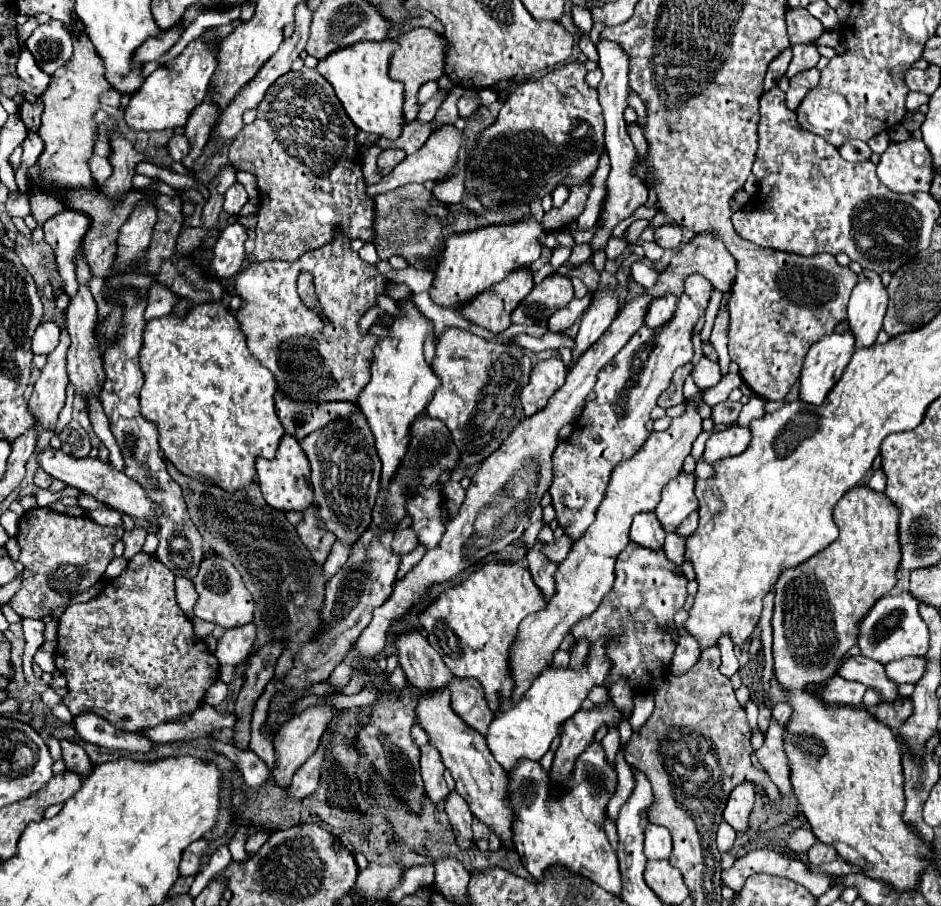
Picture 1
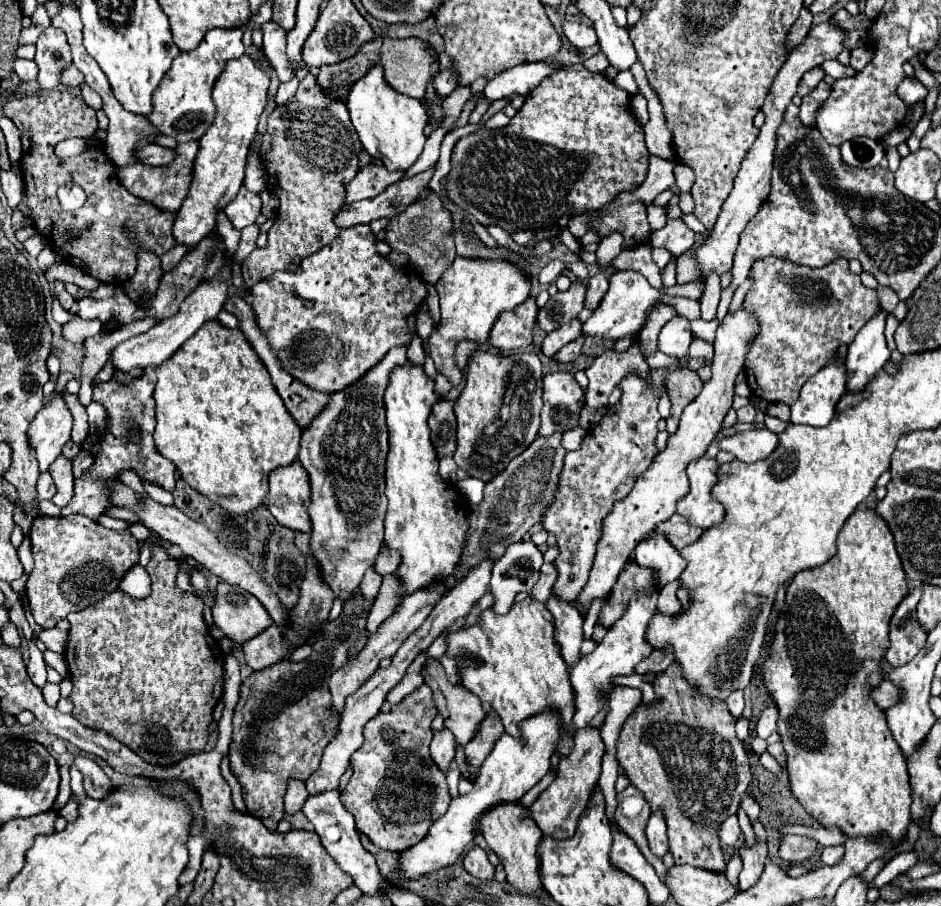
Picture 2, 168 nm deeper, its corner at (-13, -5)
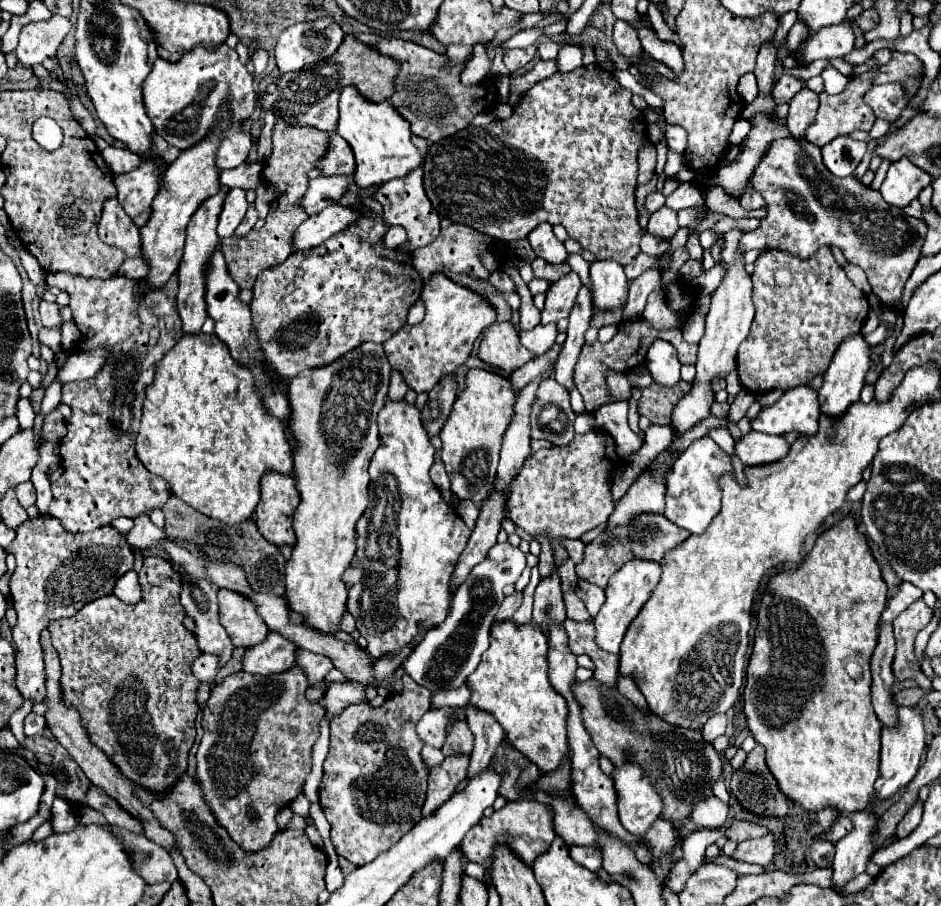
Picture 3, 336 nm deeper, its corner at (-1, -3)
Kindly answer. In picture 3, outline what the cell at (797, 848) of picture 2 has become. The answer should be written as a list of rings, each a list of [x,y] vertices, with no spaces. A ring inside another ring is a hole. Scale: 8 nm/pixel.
[[[771,834],[755,838],[755,840],[743,840],[737,844],[737,850],[733,852],[733,860],[739,862],[749,862],[749,864],[759,864],[767,866],[775,854],[775,838]]]

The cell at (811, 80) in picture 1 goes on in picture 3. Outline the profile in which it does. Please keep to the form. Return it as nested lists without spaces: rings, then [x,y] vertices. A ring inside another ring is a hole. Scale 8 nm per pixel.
[[[803,88],[795,98],[789,102],[789,116],[787,128],[793,138],[805,138],[805,130],[815,122],[815,114],[819,108],[819,96],[807,88]]]

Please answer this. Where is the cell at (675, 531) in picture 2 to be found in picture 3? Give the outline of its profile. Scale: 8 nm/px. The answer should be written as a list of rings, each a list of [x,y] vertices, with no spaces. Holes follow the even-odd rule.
[[[639,514],[629,522],[629,526],[609,528],[603,534],[599,534],[593,542],[589,542],[583,552],[583,562],[575,566],[575,572],[585,582],[605,588],[609,576],[613,576],[629,560],[639,558],[639,560],[661,562],[669,550],[677,548],[689,536],[691,534],[685,528],[679,528],[677,524],[669,522],[663,514]]]

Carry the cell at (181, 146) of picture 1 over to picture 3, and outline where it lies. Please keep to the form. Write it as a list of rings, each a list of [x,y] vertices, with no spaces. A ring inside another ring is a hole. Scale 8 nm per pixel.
[[[107,146],[103,152],[101,152],[107,168],[113,172],[113,174],[125,174],[125,172],[131,172],[135,170],[141,160],[139,156],[135,156],[133,152],[125,152],[125,148],[113,148],[113,146]]]

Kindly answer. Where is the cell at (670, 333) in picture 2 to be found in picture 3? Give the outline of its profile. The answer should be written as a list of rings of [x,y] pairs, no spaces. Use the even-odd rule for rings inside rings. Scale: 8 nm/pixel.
[[[655,340],[647,352],[647,370],[653,380],[661,386],[675,386],[681,380],[679,368],[681,364],[677,360],[675,348],[665,340]]]

